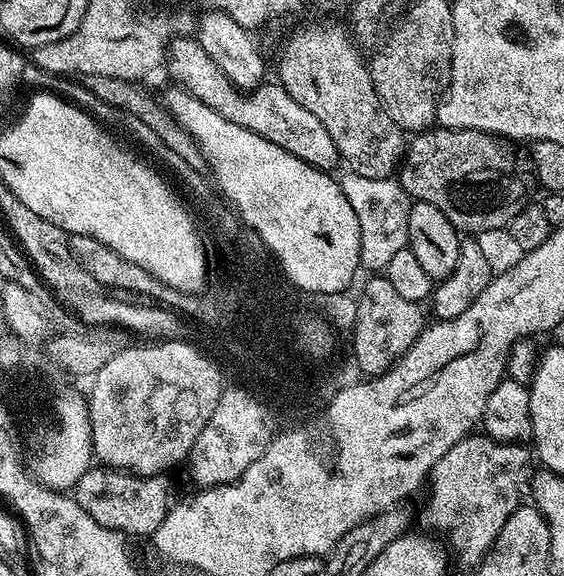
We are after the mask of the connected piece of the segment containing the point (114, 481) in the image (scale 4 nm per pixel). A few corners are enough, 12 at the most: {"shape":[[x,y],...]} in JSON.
{"shape":[[91,468],[76,503],[102,528],[152,536],[164,476]]}

